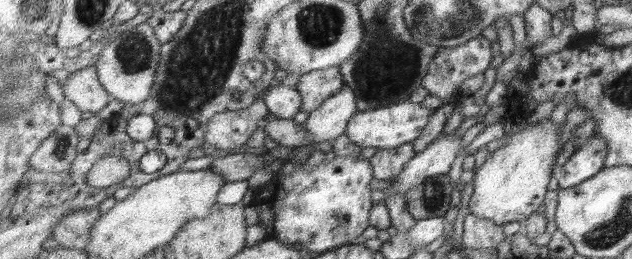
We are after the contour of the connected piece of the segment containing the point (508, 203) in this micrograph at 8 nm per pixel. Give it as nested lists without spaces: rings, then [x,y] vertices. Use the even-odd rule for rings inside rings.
[[[551,118],[539,124],[523,125],[503,148],[491,152],[473,178],[476,188],[471,212],[501,226],[515,222],[525,225],[538,213],[547,201],[555,165],[563,153],[563,127],[565,121],[555,123]]]

